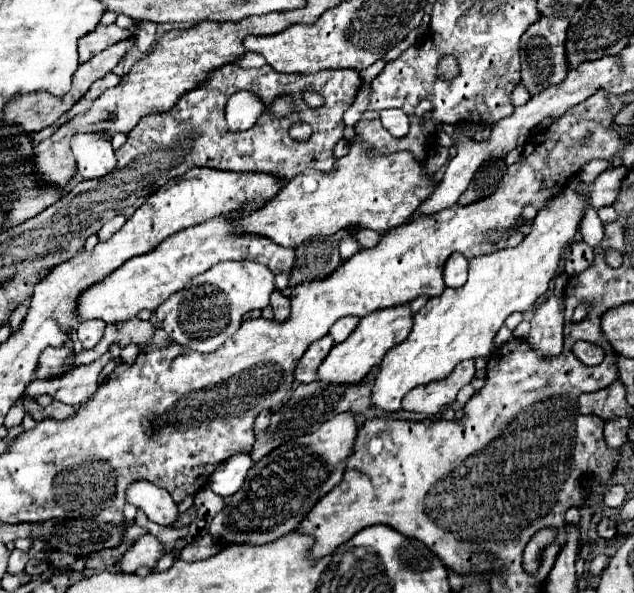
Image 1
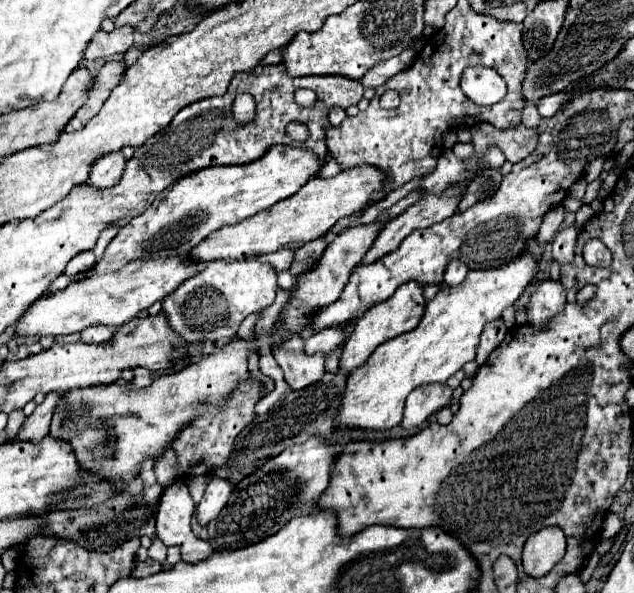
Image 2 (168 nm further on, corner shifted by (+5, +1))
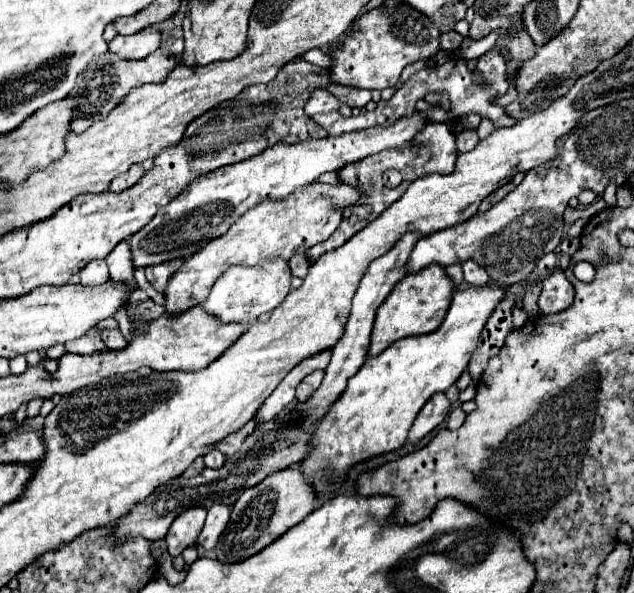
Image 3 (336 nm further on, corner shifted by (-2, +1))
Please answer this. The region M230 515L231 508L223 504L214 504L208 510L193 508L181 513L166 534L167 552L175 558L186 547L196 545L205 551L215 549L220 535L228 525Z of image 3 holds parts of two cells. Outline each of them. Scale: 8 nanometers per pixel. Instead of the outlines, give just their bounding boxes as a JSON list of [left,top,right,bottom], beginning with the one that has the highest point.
[[196,504,231,551],[166,508,207,558]]

